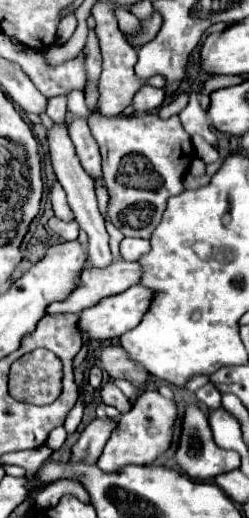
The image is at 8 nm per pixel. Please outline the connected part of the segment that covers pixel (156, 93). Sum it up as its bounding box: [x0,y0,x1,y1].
[133,87,165,113]

